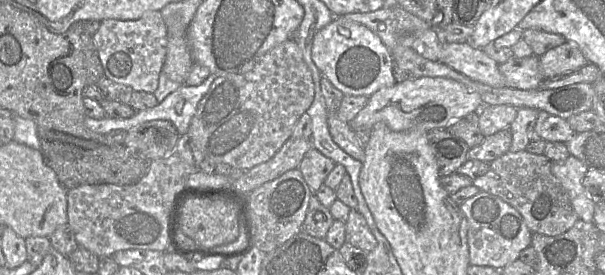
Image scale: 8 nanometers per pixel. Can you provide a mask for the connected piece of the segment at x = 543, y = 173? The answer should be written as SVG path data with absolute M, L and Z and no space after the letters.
M528 151L507 152L490 163L489 170L476 177L472 184L501 198L514 207L523 217L532 233L557 236L569 230L579 217L573 209L570 197L559 180L551 172L552 161L543 154Z

